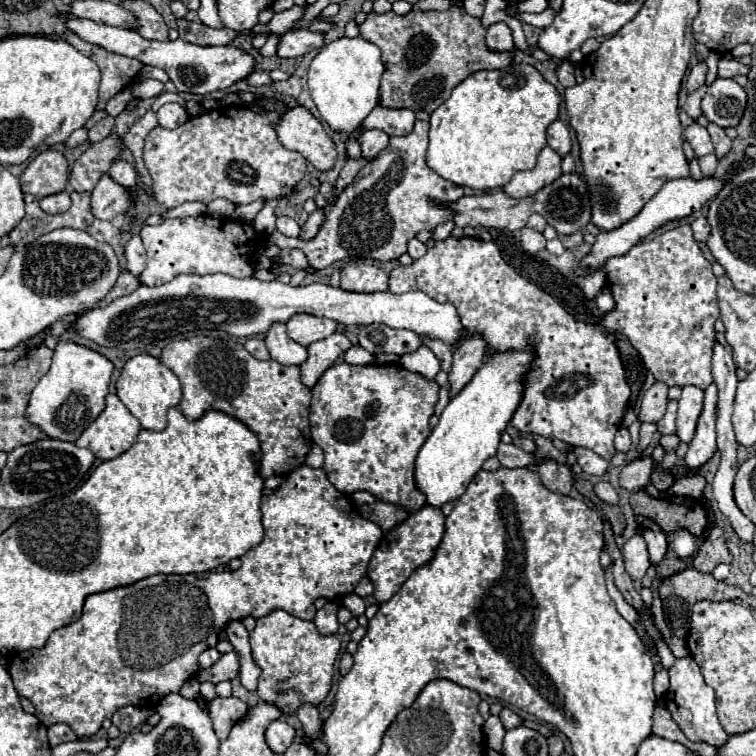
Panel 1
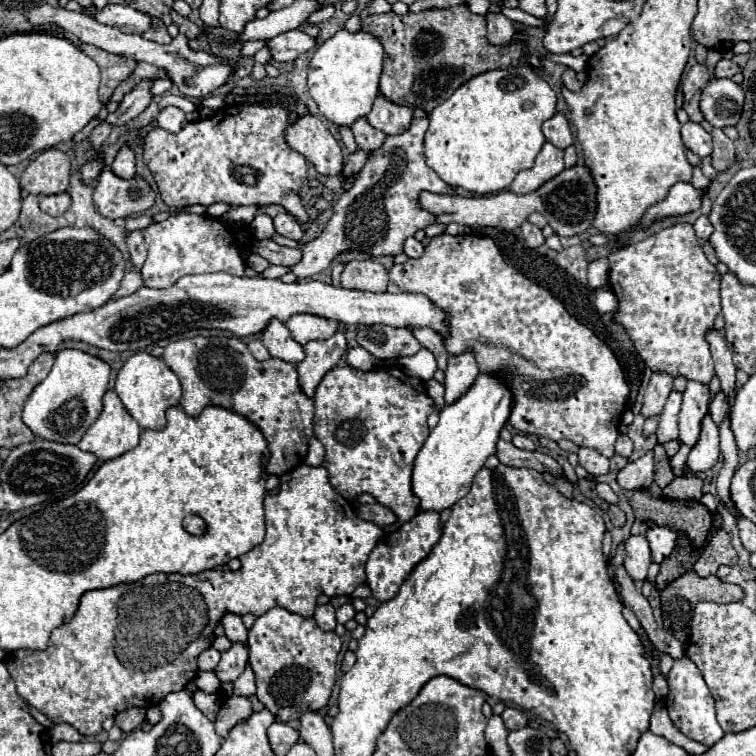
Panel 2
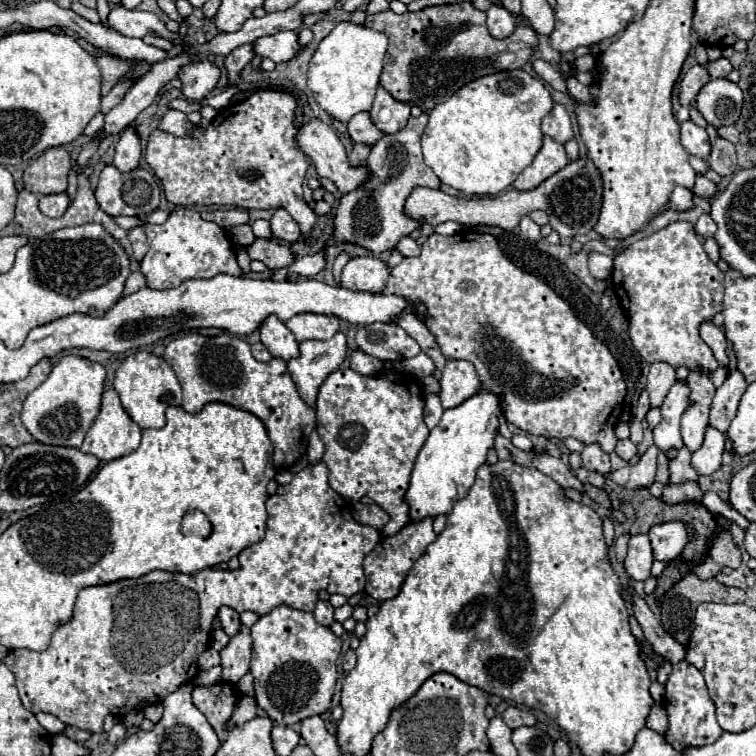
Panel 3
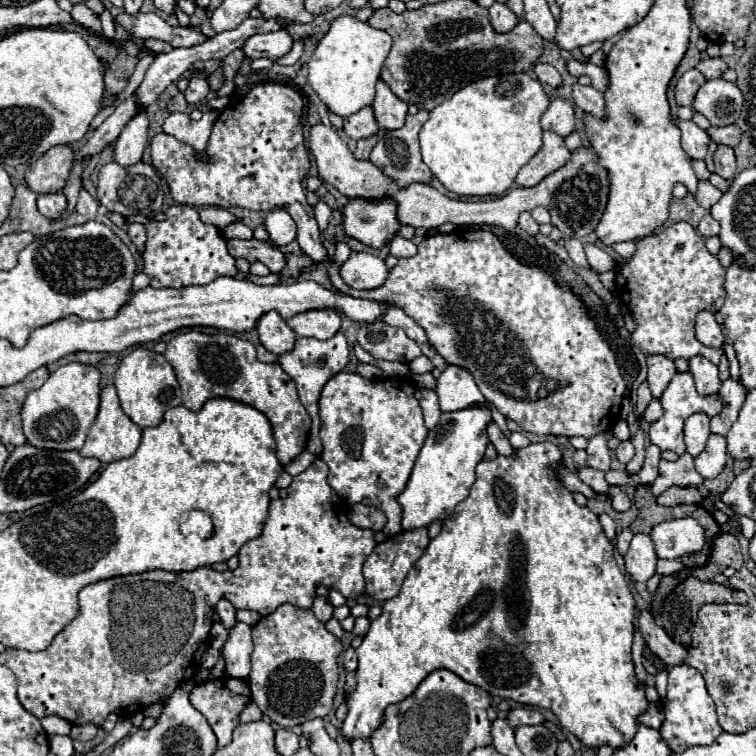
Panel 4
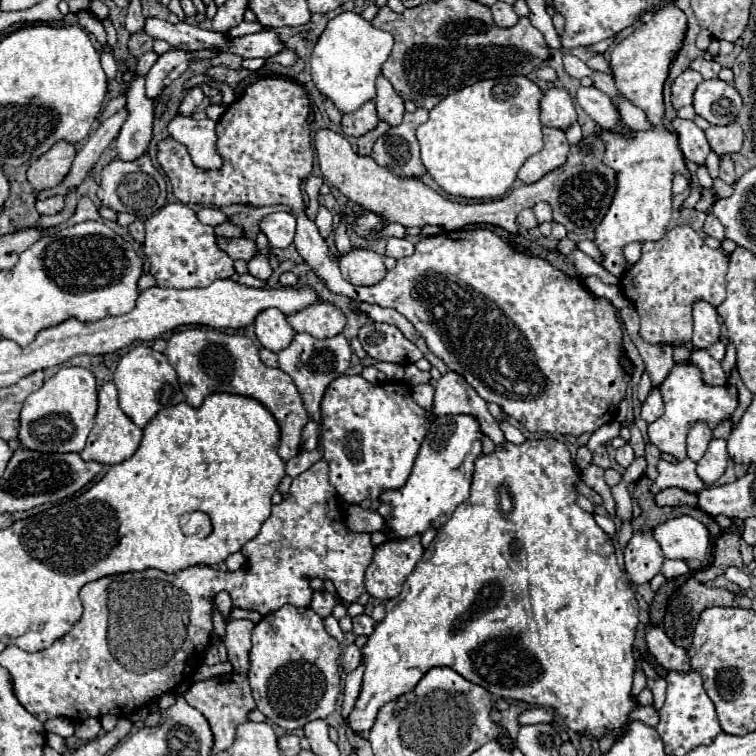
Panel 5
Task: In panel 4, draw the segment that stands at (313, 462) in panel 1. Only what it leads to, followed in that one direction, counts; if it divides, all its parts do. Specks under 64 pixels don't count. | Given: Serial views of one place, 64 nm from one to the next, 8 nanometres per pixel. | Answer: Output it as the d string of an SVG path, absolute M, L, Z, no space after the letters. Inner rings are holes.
M338 332L336 336L332 336L330 340L324 340L324 342L322 340L316 340L316 338L298 338L294 350L280 356L282 368L290 374L290 378L294 380L294 384L298 388L300 402L304 404L304 408L308 410L308 414L312 416L312 428L310 428L308 448L314 454L320 454L320 450L322 450L320 448L320 438L318 438L318 426L320 426L320 420L318 420L318 398L320 398L320 390L324 388L324 384L334 374L338 374L340 370L344 370L344 366L348 364L348 354L350 354L348 342L346 342L344 334Z

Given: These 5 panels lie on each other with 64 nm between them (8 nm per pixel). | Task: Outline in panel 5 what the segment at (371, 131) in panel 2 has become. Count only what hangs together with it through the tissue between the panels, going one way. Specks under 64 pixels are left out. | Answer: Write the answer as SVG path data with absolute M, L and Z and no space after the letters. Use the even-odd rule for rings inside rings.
M366 102L354 114L342 116L344 134L354 136L354 138L364 136L364 132L370 132L372 128L376 128L376 124L378 124L378 116L376 116L374 102Z

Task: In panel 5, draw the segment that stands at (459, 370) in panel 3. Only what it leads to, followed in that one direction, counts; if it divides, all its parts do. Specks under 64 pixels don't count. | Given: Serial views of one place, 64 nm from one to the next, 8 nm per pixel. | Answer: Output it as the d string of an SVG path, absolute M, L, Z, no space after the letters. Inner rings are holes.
M446 372L436 384L436 396L434 396L434 414L472 414L480 418L482 432L496 444L502 446L506 442L504 432L500 432L498 422L488 412L486 400L478 396L478 392L464 380L464 376L456 372Z

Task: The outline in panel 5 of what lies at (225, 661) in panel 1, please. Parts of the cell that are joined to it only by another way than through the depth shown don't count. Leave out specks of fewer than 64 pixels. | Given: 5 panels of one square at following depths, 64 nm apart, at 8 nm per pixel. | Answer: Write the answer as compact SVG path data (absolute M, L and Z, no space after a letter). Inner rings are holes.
M230 620L226 626L224 646L228 650L228 662L232 664L236 674L248 674L250 668L250 636L254 630L254 622L250 620Z

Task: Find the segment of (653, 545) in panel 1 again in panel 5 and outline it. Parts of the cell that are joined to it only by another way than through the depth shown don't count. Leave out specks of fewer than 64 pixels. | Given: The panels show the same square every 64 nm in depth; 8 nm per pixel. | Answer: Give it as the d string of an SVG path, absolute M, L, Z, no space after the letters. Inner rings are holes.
M692 516L672 518L656 526L652 534L662 548L662 554L670 560L702 560L710 546L708 530Z

